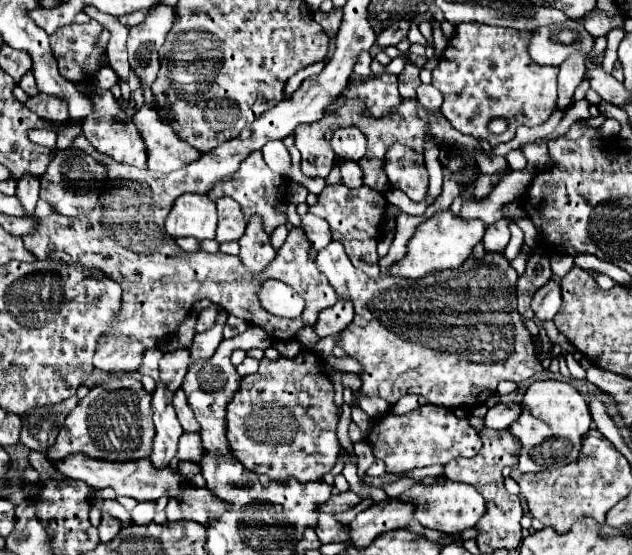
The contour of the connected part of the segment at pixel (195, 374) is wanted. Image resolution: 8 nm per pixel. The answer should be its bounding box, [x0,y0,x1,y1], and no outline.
[182,326,272,454]

